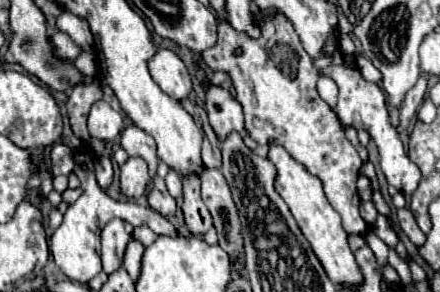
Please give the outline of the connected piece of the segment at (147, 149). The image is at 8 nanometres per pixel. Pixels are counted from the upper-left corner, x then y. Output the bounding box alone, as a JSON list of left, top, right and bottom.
[121,125,157,195]

